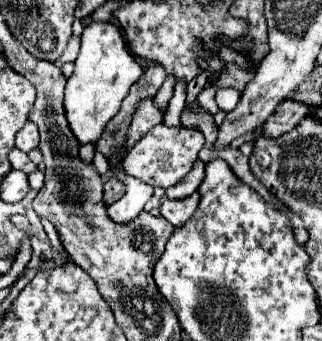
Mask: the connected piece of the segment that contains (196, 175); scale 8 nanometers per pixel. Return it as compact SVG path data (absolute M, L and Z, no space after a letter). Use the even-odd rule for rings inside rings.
M196 162L192 172L188 172L188 176L184 176L184 180L180 180L178 184L174 184L172 188L166 190L166 196L170 200L184 200L188 194L194 194L198 190L198 186L202 184L204 180L204 162Z

